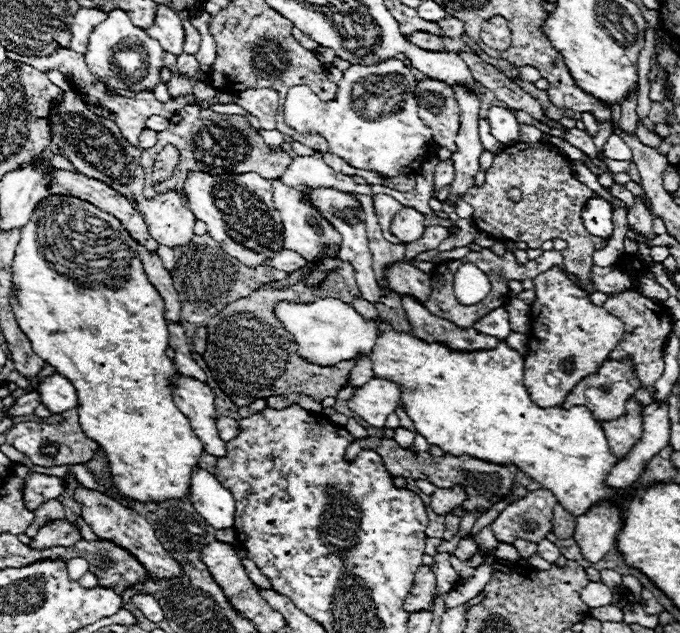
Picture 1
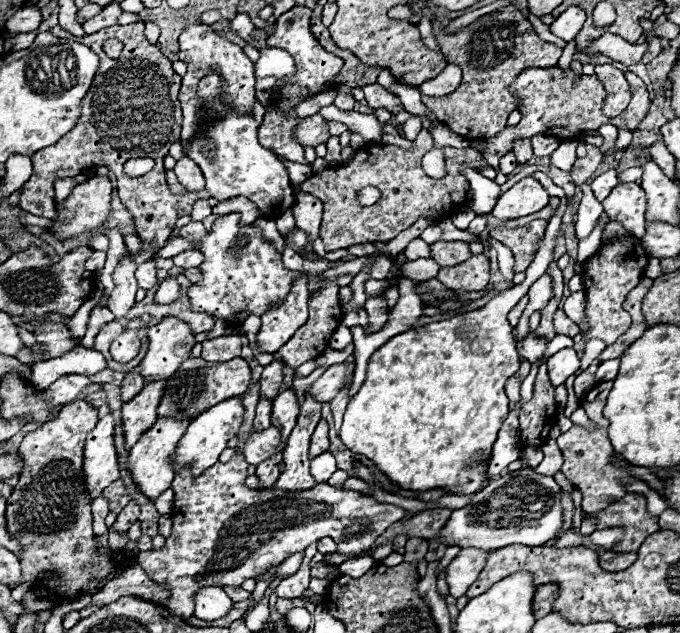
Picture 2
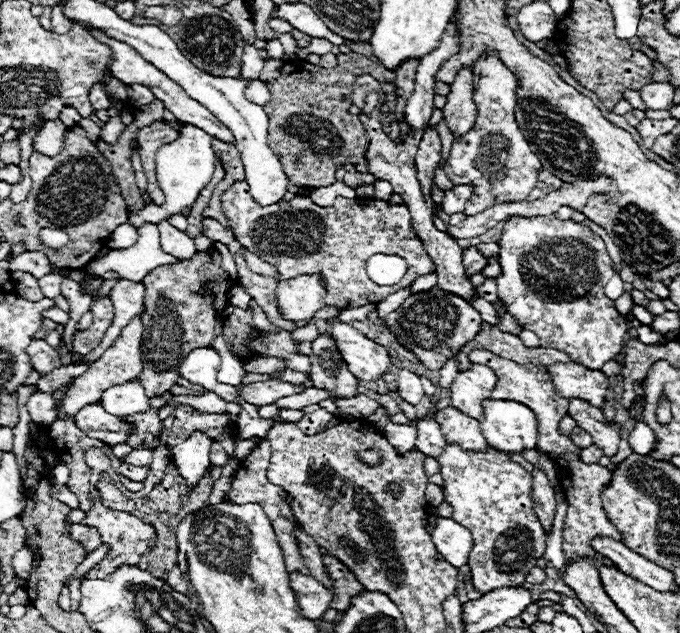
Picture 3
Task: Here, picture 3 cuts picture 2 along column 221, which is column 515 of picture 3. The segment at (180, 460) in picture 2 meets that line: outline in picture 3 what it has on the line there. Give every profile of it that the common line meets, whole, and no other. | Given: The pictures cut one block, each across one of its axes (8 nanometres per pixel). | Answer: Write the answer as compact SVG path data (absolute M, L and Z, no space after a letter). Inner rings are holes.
M482 402L484 420L480 422L488 444L504 454L522 454L538 446L538 420L534 412L518 402Z

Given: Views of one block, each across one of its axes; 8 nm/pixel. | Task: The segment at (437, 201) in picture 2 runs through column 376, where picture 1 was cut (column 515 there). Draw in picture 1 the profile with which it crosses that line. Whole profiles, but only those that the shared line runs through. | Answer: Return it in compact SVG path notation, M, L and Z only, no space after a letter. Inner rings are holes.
M516 142L506 146L500 154L494 156L492 166L486 170L486 182L480 188L470 188L462 200L474 208L474 220L486 222L492 228L478 228L490 236L524 242L528 248L540 248L548 238L562 238L568 242L568 248L562 252L566 272L574 274L588 294L596 292L590 282L590 270L594 266L592 254L606 246L606 238L592 236L580 218L584 202L592 196L592 190L578 182L570 170L570 162L548 150L540 142ZM518 188L522 200L512 202L508 190Z

